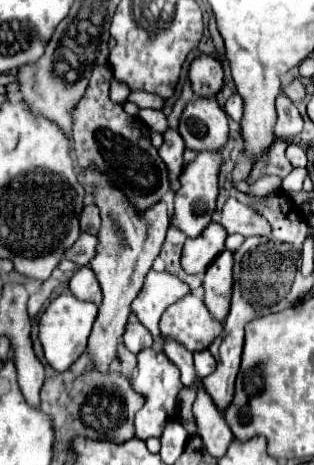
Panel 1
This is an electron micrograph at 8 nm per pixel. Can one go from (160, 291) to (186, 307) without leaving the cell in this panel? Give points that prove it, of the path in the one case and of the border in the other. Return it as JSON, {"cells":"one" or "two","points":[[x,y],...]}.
{"cells":"two","points":[[164,339],[159,328],[159,322],[164,311],[172,303],[178,301],[178,299],[182,299],[182,297],[190,294]]}

